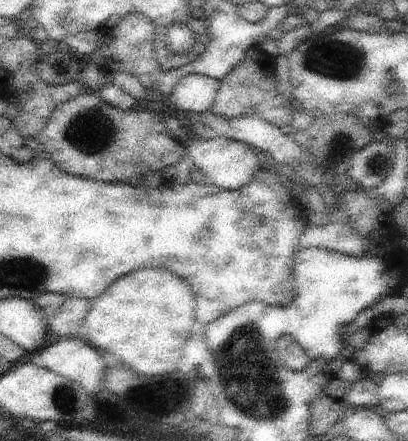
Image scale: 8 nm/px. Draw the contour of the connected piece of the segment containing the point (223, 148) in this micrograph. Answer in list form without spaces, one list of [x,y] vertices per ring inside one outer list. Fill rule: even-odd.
[[[193,138],[191,142],[187,142],[185,150],[189,152],[189,160],[193,160],[193,164],[205,174],[205,178],[211,182],[211,186],[219,186],[223,190],[237,190],[245,184],[249,184],[257,172],[259,172],[259,164],[255,154],[251,152],[251,146],[243,144],[243,142],[235,142],[229,138]]]

